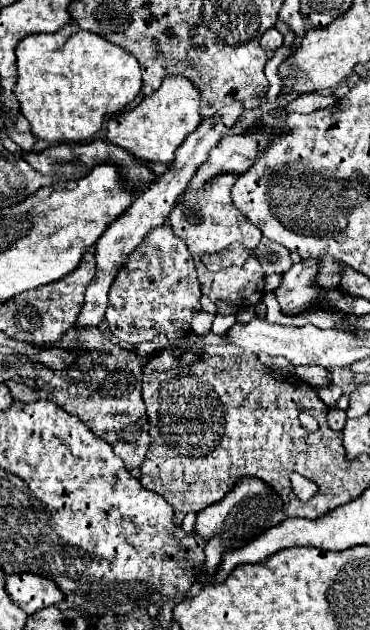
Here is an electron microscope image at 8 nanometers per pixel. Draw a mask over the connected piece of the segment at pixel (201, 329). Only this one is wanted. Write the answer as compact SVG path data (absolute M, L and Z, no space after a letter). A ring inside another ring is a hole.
M198 311L192 315L192 331L196 335L206 335L214 323L214 315L206 311Z

